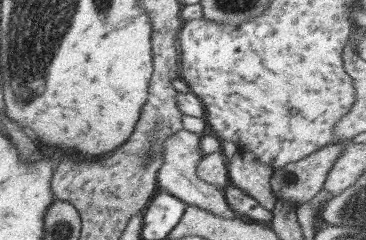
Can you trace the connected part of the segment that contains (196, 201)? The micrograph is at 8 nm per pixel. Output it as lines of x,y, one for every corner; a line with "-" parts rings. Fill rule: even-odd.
183,128
166,140
163,150
164,162
157,172
158,184
163,191
179,198
187,205
197,206
224,218
235,218
238,214
227,203
222,189
198,178
197,166
204,155
199,145
201,137

